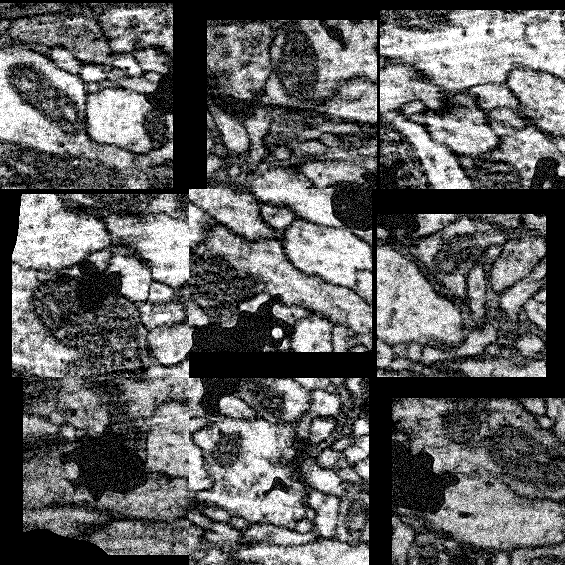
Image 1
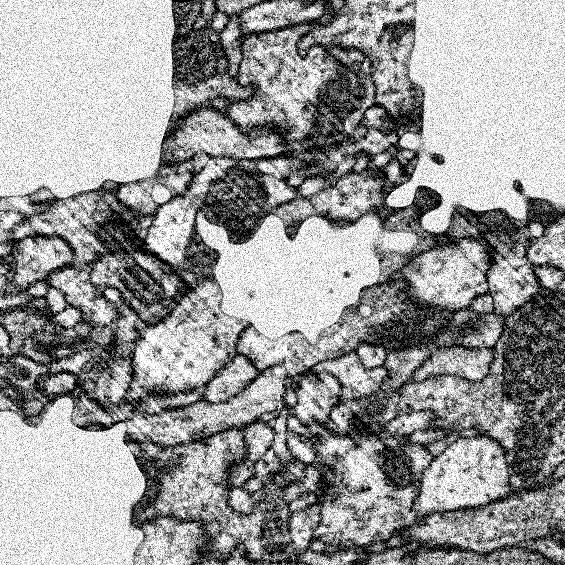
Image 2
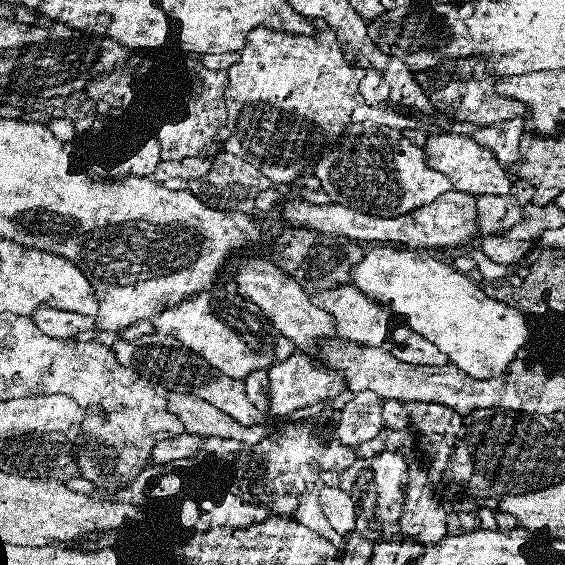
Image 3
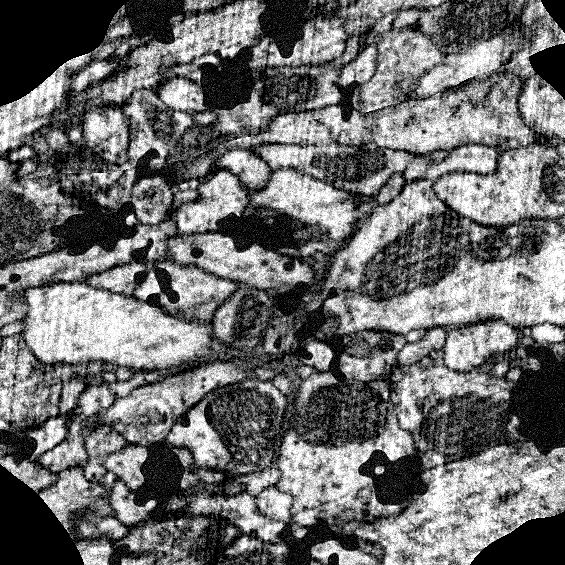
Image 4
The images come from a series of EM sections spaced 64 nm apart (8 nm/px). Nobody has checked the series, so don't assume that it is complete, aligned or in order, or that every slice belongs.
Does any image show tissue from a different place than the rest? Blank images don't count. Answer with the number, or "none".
none

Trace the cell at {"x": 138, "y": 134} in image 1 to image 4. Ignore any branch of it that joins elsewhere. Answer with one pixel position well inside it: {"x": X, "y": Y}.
{"x": 470, "y": 346}

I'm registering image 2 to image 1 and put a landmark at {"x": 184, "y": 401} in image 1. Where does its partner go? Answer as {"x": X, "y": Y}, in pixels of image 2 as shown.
{"x": 472, "y": 433}

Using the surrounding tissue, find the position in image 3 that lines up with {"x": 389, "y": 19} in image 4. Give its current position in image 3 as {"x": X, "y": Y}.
{"x": 114, "y": 488}

